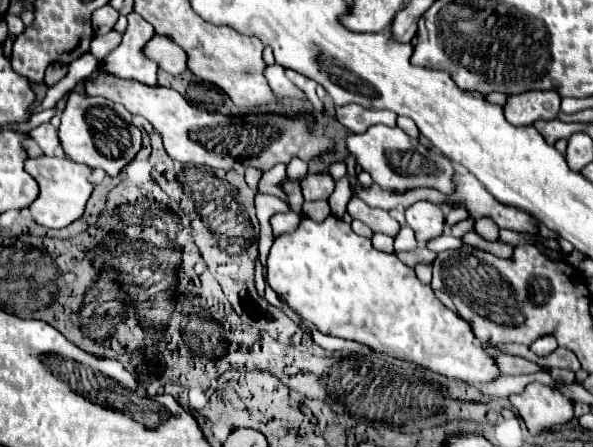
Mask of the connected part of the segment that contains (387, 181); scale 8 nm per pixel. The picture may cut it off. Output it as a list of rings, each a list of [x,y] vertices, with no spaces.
[[[383,124],[367,128],[363,134],[347,134],[345,136],[349,154],[355,156],[357,164],[367,170],[373,176],[373,182],[377,182],[381,188],[391,188],[397,192],[403,192],[407,188],[439,188],[441,192],[453,192],[453,166],[449,158],[443,154],[437,154],[433,150],[427,150],[419,140],[409,138],[401,128],[389,128]]]

